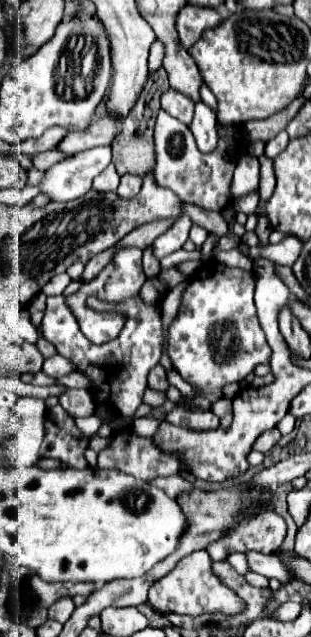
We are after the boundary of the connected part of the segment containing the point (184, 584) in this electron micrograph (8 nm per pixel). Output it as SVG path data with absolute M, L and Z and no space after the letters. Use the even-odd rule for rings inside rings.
M198 550L182 558L172 572L168 572L164 578L156 580L150 588L148 600L150 604L160 610L162 614L166 612L176 612L176 614L190 614L198 616L202 612L226 612L226 614L236 614L244 608L244 602L230 590L226 588L210 570L210 556L206 550Z

